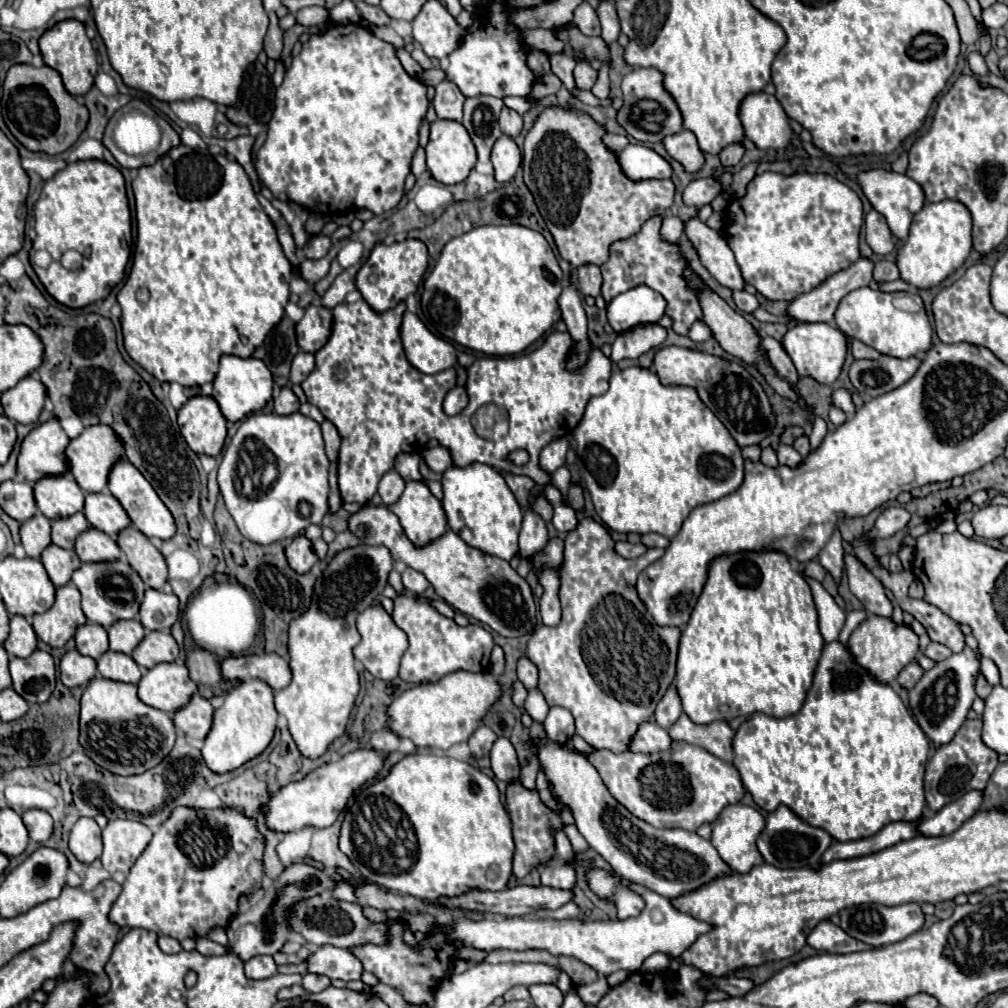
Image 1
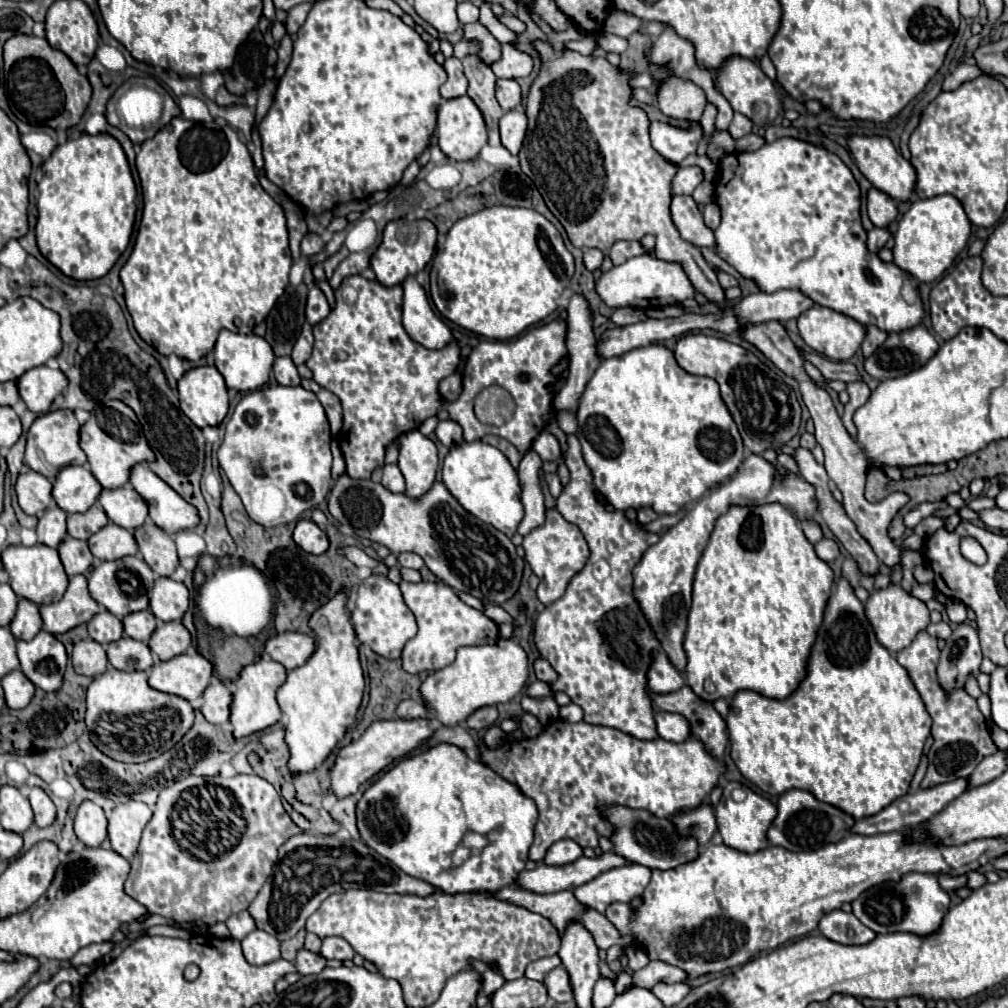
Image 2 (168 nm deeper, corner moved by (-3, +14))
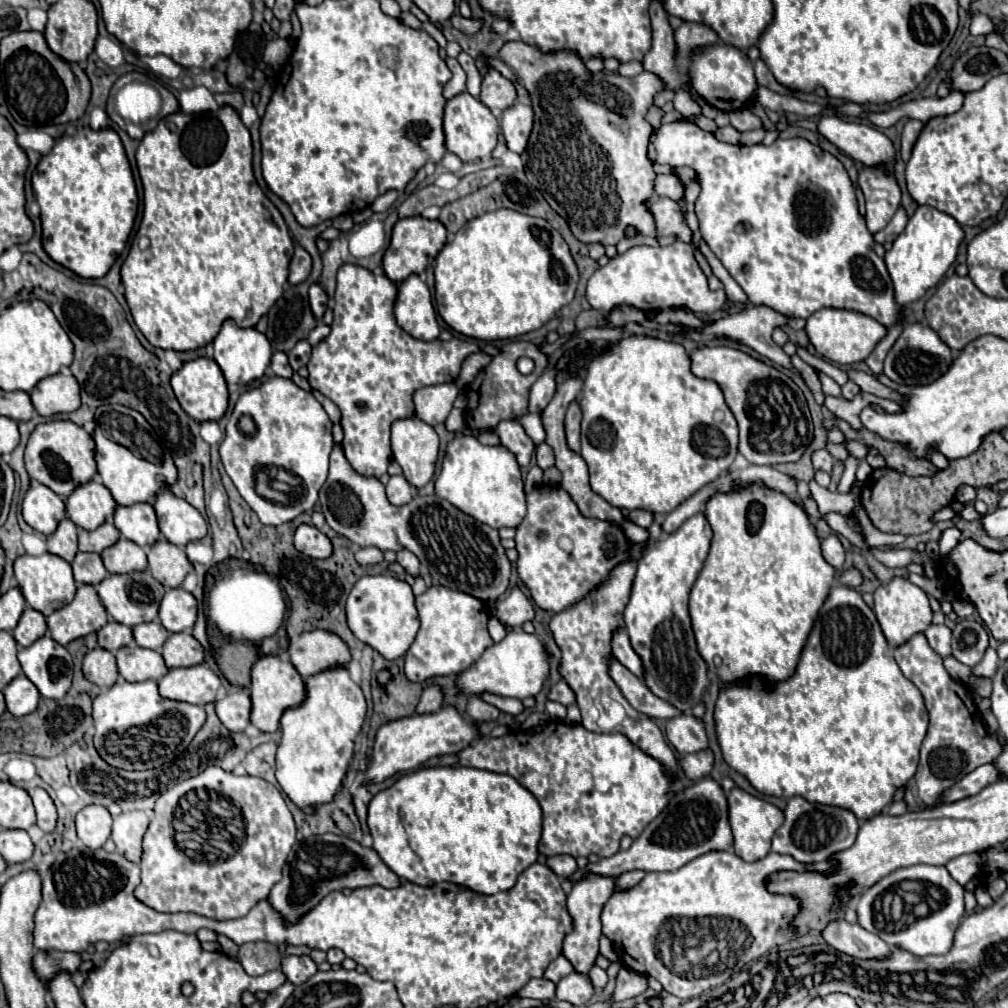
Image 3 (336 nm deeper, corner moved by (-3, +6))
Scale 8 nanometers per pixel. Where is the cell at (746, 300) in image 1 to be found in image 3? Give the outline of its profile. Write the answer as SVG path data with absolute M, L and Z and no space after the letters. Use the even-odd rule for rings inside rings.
M675 241L667 247L635 245L625 253L617 253L613 259L609 259L591 275L587 283L587 301L601 313L609 313L613 307L625 303L635 305L641 311L687 305L693 313L715 313L723 307L725 299L725 291L709 289L707 277L695 260L691 245L683 241Z

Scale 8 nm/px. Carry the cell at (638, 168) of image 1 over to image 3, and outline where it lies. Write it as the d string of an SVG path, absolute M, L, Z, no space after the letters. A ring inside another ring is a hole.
M675 121L675 123L667 123L667 125L659 127L657 129L657 139L655 139L653 145L657 149L657 163L687 165L687 167L695 169L697 181L701 185L701 193L695 201L695 215L699 219L699 231L701 231L705 243L709 245L709 249L723 263L723 267L729 271L729 275L741 285L741 289L747 293L747 297L753 305L765 305L765 307L771 307L777 313L791 315L791 317L801 317L801 319L807 319L811 313L815 313L821 307L837 307L837 309L853 309L853 311L859 311L863 315L869 315L885 327L891 327L897 321L897 317L901 313L901 307L895 303L891 277L885 269L885 261L873 251L875 241L873 241L873 235L869 233L869 229L865 225L865 219L859 213L855 187L853 187L843 163L835 155L831 155L829 151L823 151L819 145L813 145L807 139L801 139L801 137L775 139L771 145L763 145L763 143L731 145L731 143L719 141L713 133L707 133L707 131L699 129L693 121ZM745 265L749 267L749 271L743 271Z

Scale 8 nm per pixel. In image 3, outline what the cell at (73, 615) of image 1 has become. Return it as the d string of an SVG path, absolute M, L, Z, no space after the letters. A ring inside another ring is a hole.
M79 585L75 599L47 617L49 633L61 645L99 631L107 621L107 609L93 585Z

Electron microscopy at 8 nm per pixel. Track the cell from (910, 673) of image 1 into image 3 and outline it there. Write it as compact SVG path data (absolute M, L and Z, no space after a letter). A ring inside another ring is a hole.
M917 633L903 645L895 647L895 661L901 667L903 675L909 681L913 681L923 693L931 719L927 735L921 745L919 769L915 777L907 781L903 795L907 807L911 811L919 811L941 803L943 793L951 785L961 781L967 773L971 773L975 767L995 761L995 757L999 757L999 753L1003 751L1003 745L997 737L987 733L981 713L973 703L969 689L947 673L947 669L943 667L943 659L929 647L923 633Z

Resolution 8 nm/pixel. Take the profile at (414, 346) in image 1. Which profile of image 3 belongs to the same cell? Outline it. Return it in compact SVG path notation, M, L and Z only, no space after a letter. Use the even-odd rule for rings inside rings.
M409 275L405 281L401 281L393 311L399 327L415 339L433 341L439 337L431 293L417 275Z

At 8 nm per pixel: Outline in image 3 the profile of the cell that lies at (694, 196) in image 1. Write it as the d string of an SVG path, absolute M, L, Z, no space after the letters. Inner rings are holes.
M671 173L671 175L657 175L655 181L653 181L653 191L655 191L657 195L661 195L661 197L669 197L669 199L677 201L677 199L683 197L685 187L683 187L683 183Z

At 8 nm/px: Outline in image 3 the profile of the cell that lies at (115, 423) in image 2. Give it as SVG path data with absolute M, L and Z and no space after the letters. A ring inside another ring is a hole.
M103 405L97 409L95 419L97 429L93 439L97 445L97 469L103 485L119 505L153 501L161 487L171 487L177 481L173 457L151 437L151 425L139 411L125 405Z

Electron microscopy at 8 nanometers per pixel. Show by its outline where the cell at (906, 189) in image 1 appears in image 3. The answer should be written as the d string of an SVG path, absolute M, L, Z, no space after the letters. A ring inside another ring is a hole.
M823 115L817 121L817 131L855 161L865 165L885 163L887 167L893 167L893 145L875 127L845 121L839 115Z

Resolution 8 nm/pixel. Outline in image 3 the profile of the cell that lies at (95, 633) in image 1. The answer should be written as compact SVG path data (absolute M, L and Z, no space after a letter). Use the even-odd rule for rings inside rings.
M109 619L109 623L97 631L97 637L99 637L99 647L115 653L117 649L133 643L133 629L123 623L117 623L115 619Z

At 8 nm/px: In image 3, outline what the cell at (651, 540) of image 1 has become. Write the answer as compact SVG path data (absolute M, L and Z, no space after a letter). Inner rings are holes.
M633 509L627 515L627 521L639 525L639 527L649 527L653 523L653 513L645 511L645 509Z

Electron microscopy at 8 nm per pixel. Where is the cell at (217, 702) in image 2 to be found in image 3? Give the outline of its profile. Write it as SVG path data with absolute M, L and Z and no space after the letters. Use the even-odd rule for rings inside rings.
M243 691L239 693L229 693L223 699L219 699L217 703L217 715L221 719L221 723L229 729L229 731L245 731L251 721L251 697Z

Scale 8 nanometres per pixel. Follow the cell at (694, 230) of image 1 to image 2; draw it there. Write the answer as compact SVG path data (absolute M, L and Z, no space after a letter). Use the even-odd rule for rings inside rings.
M675 195L671 203L671 217L681 237L697 247L715 247L713 229L703 221L701 211L691 195Z

